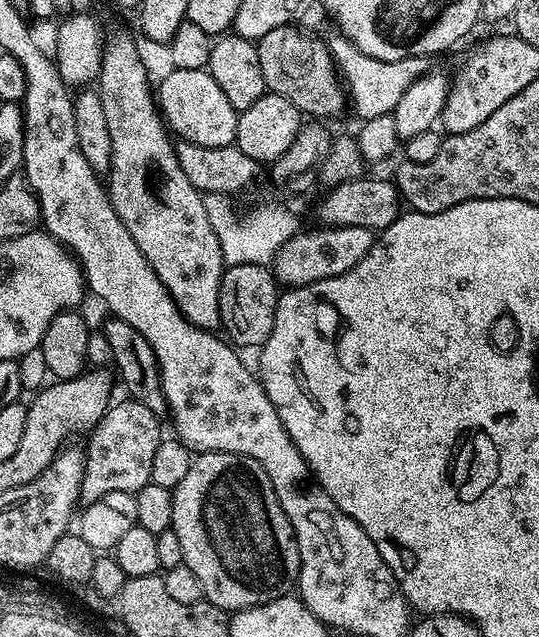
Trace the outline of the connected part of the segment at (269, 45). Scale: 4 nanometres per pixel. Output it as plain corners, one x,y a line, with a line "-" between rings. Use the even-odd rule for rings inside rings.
295,24
276,28
268,32
268,36
258,39
256,45
260,52
260,69
264,71
266,89
271,94
279,94
292,100
292,104
296,104
296,108
301,110
303,115
310,117
311,114
314,117
311,119
334,118
342,109
345,111
348,106
348,95
344,89
344,83
338,76
338,69
334,66
330,49
325,41
321,37
313,38
312,35
305,34
300,27
301,25

